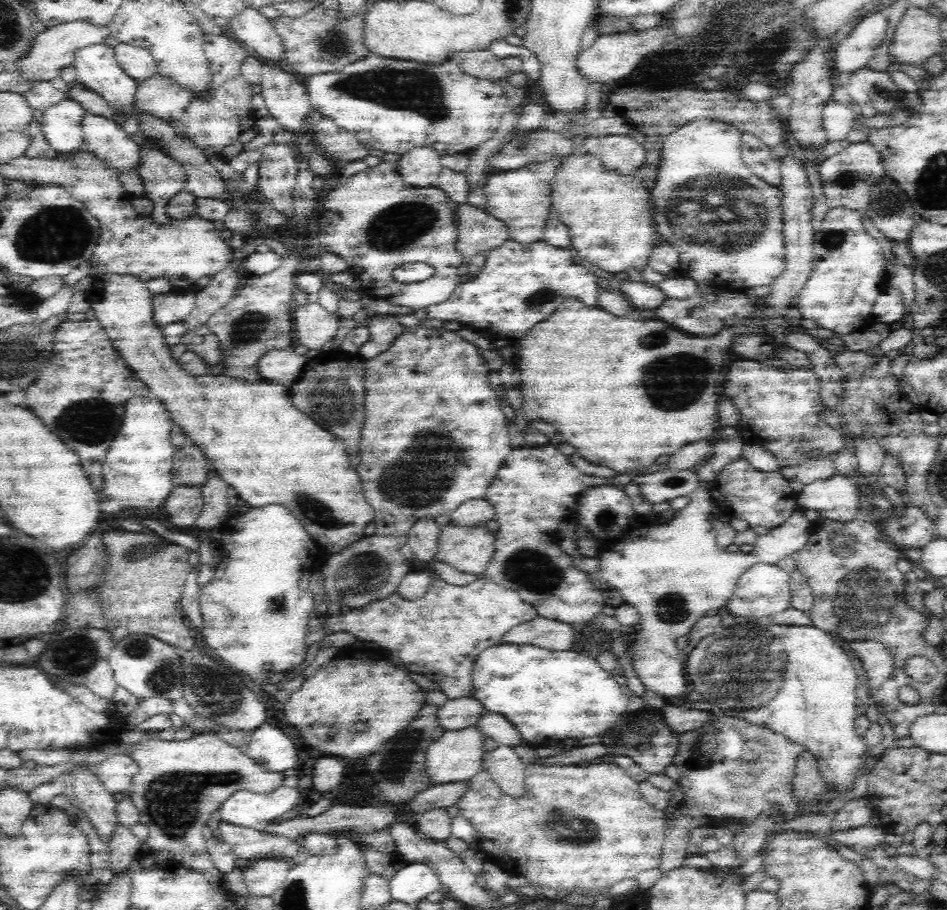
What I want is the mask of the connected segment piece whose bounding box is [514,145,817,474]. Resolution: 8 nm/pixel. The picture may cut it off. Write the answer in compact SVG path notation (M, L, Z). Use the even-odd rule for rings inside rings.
M788 145L786 148L787 152L781 159L781 182L778 184L783 192L786 268L784 274L769 284L770 292L761 306L756 305L753 315L747 321L727 326L710 338L700 338L684 336L684 332L668 328L664 322L618 318L608 312L590 308L580 300L568 298L558 305L550 318L533 326L518 340L520 350L514 362L520 371L517 386L520 386L520 392L524 396L524 406L520 408L528 424L534 420L544 420L552 424L576 448L578 456L596 466L606 466L614 472L630 474L650 466L662 454L670 456L670 452L676 452L690 442L711 440L717 436L720 427L718 394L722 395L723 376L720 376L720 370L710 372L710 368L722 368L724 354L730 350L730 344L734 344L738 336L767 334L764 318L784 318L790 304L800 296L814 266L813 250L817 236L812 229L813 193L802 161L794 156L795 149ZM686 356L704 360L710 376L696 376L696 368L686 366Z

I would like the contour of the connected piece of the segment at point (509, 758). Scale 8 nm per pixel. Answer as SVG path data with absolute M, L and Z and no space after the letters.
M498 744L494 750L484 752L482 766L504 794L514 798L522 796L527 764L520 760L512 746Z

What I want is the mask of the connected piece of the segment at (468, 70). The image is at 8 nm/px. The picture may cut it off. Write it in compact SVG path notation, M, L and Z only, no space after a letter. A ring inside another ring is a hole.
M489 49L451 53L447 60L456 63L464 74L474 75L474 78L496 81L507 78L510 74L501 60Z

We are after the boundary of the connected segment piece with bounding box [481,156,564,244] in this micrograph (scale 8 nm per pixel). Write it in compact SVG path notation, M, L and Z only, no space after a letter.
M564 157L531 162L518 170L493 172L481 188L486 195L485 212L508 225L510 238L522 244L542 241L545 236L546 220L551 213L551 182L560 168Z

